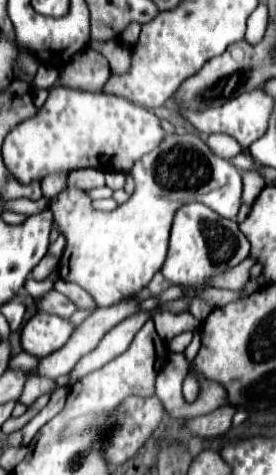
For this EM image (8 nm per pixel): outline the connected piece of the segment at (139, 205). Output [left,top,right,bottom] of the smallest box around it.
[50,133,242,307]

